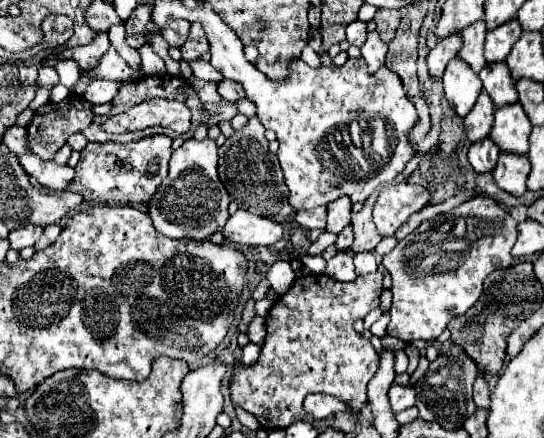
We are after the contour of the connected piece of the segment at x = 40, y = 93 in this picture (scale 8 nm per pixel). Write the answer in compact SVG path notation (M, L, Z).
M39 86L39 88L37 88L37 96L35 96L35 100L31 102L31 108L33 108L33 110L37 110L39 106L43 106L43 104L49 102L51 88L53 88L53 86Z

